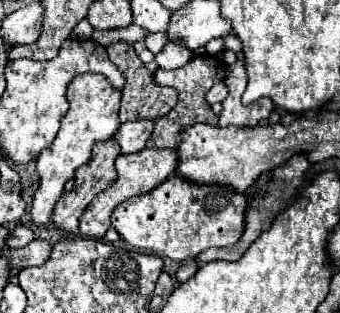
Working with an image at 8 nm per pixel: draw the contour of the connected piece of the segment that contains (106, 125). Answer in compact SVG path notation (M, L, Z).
M84 73L84 75L74 77L74 81L68 85L68 103L70 103L70 109L64 115L64 119L60 121L60 131L58 131L56 139L52 141L52 145L48 149L44 149L40 153L40 157L36 161L36 169L40 175L40 187L34 193L34 201L32 201L32 209L30 209L32 221L36 225L46 225L50 221L54 203L62 195L66 181L72 179L76 169L92 157L92 147L96 143L108 141L120 127L120 121L118 121L120 93L116 89L112 89L112 85L108 83L108 79L104 75Z

